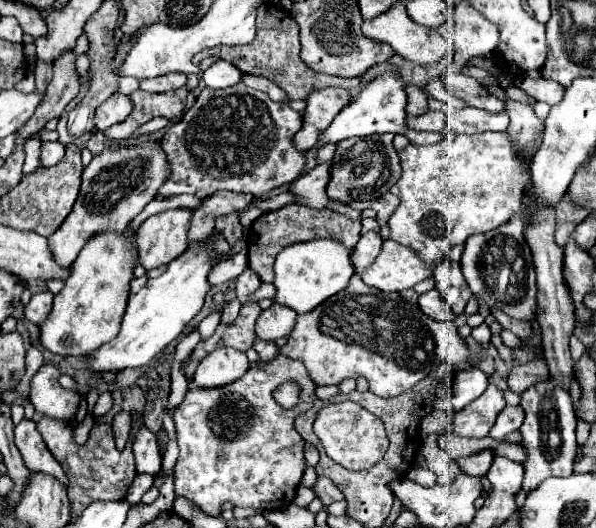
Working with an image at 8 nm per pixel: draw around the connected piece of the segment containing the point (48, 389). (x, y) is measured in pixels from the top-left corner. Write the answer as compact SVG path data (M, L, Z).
M42 365L42 369L32 379L30 401L36 413L70 423L80 409L80 399L74 389L58 385L58 377L60 371L54 365Z

